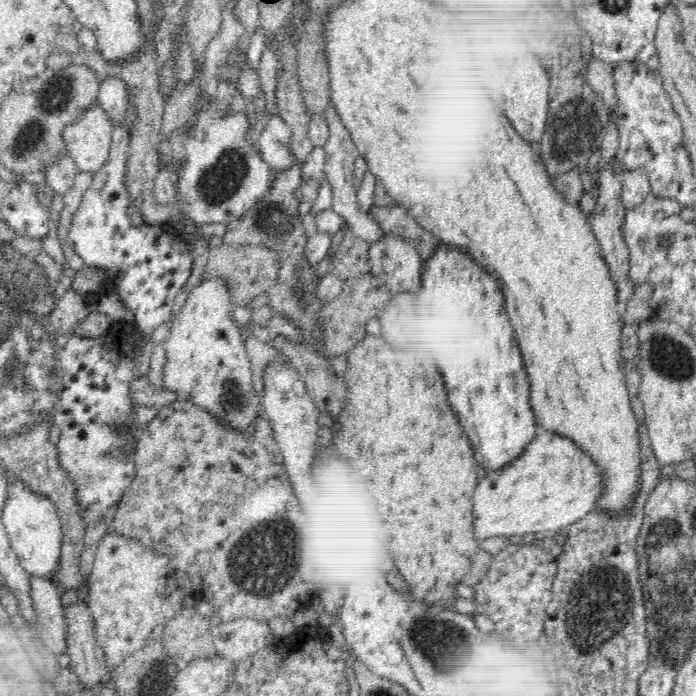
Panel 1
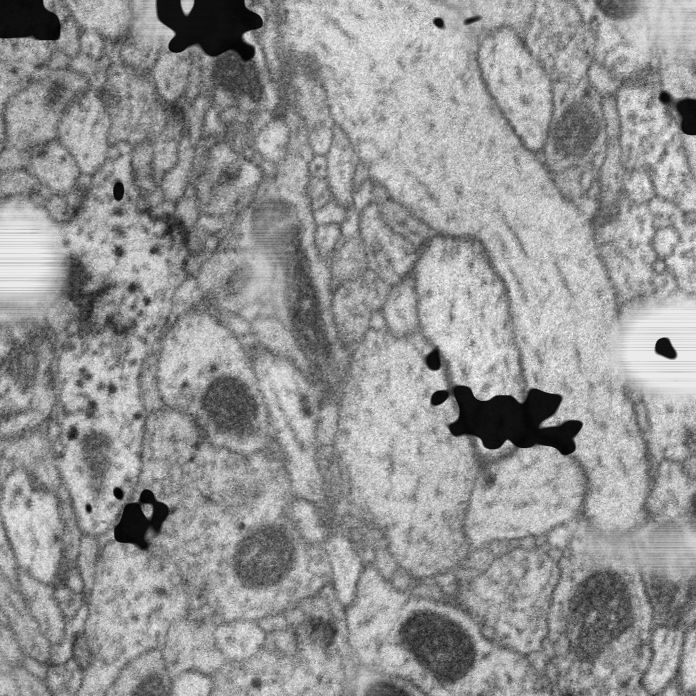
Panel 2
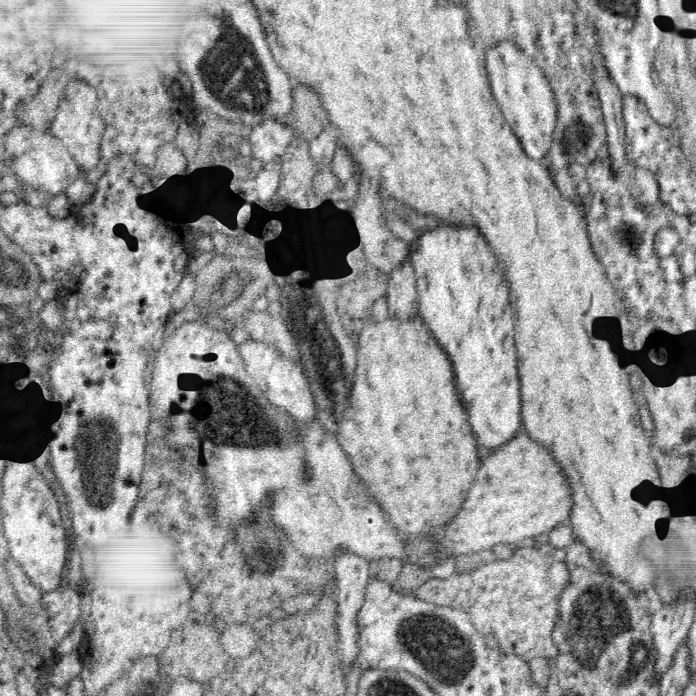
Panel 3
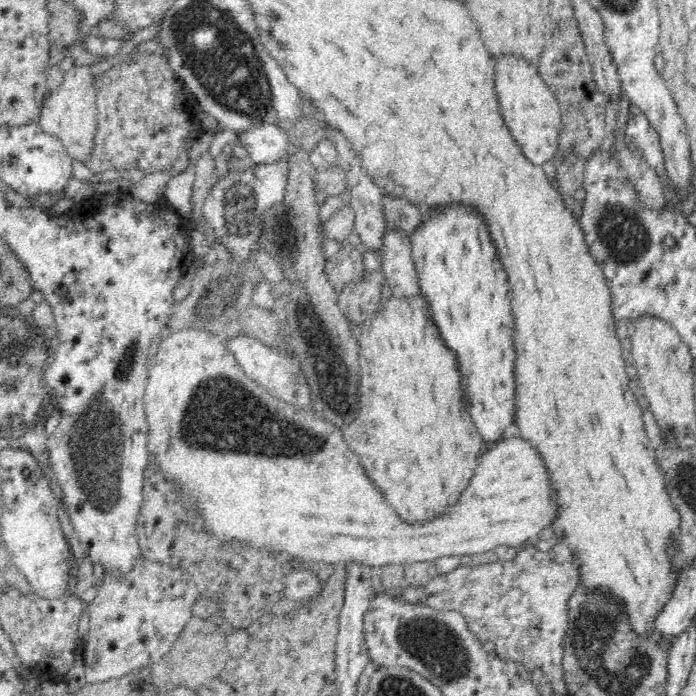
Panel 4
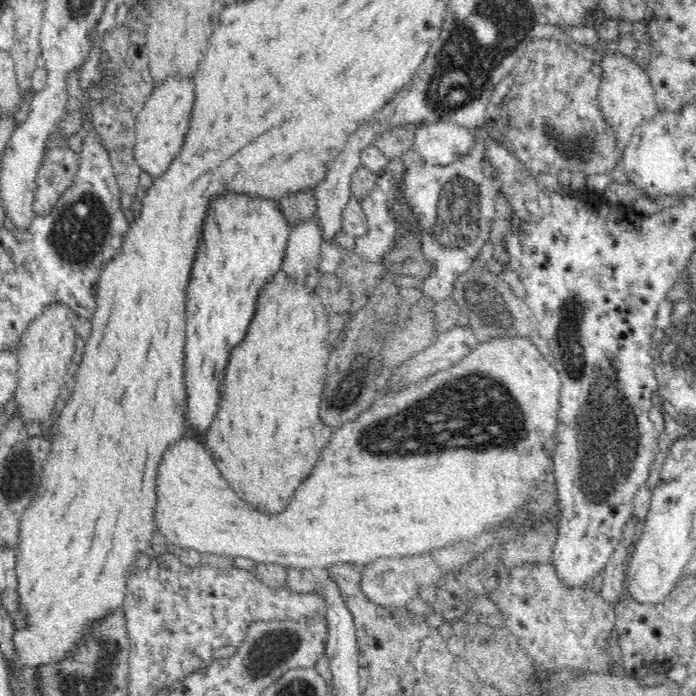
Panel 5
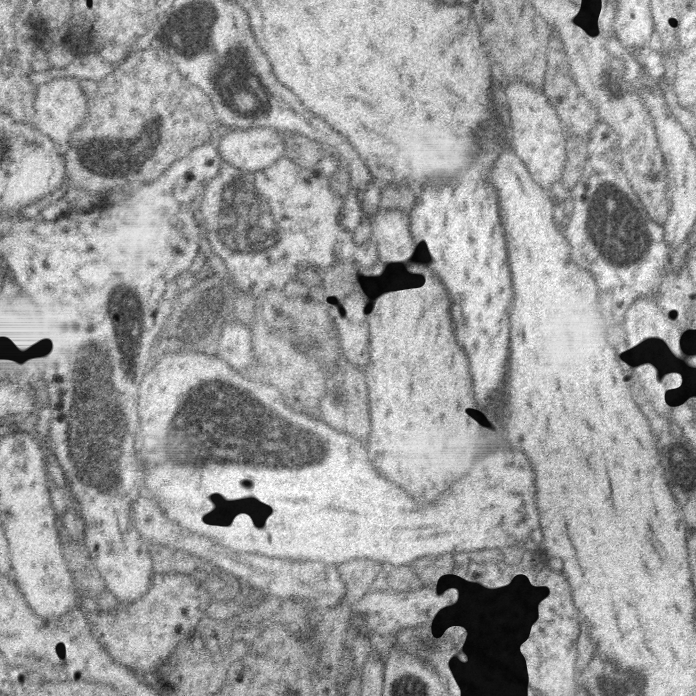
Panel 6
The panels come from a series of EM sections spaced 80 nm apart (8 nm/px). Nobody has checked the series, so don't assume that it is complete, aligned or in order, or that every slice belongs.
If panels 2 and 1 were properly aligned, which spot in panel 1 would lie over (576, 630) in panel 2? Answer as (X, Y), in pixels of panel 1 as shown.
(576, 630)

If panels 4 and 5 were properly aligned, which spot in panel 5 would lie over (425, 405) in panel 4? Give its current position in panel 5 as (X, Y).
(261, 403)

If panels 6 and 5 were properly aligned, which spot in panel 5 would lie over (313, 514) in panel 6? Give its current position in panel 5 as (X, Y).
(375, 509)

